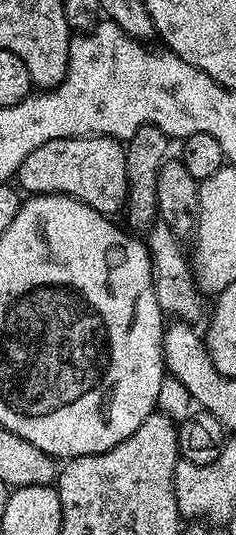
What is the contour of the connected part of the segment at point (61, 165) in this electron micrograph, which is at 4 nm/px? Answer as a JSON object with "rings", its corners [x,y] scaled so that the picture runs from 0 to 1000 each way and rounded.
{"rings":[[[280,256],[174,267],[106,305],[72,338],[119,363],[254,361],[394,387],[441,402],[492,402],[538,378],[534,277],[483,256]]]}

